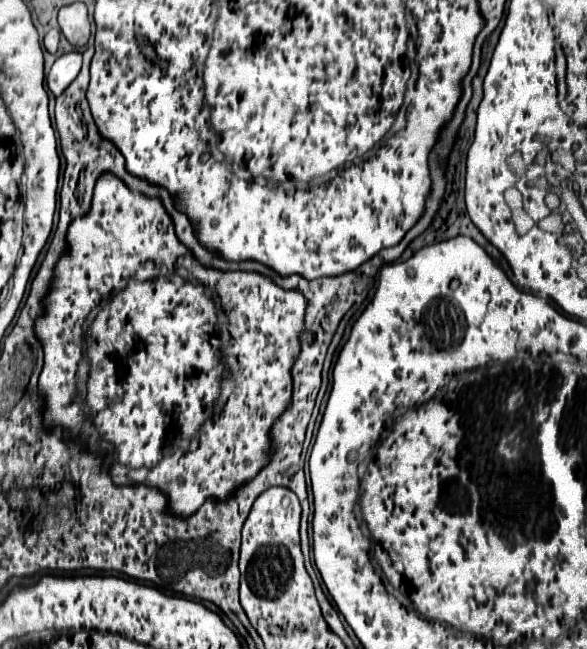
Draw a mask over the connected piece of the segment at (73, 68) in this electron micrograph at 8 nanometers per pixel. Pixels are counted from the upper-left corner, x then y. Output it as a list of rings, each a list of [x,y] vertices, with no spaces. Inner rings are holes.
[[[68,52],[58,56],[54,66],[50,68],[46,76],[46,84],[54,96],[60,96],[78,76],[82,66],[82,54],[80,52]]]

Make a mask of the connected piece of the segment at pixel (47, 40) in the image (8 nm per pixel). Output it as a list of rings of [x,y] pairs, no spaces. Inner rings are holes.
[[[48,30],[44,36],[44,48],[54,54],[58,50],[58,40],[60,40],[60,32],[58,30]]]

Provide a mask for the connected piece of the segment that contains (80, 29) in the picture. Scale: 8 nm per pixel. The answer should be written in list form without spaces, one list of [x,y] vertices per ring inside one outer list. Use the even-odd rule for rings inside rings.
[[[82,2],[60,8],[58,24],[60,24],[62,34],[66,36],[66,40],[72,46],[76,46],[76,48],[86,46],[86,42],[90,38],[90,18],[88,18],[86,6]]]

